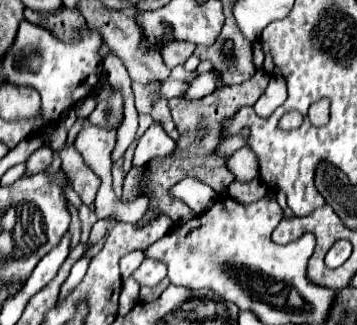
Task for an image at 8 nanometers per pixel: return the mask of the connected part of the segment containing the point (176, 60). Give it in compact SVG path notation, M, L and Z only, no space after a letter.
M167 44L165 48L161 48L161 56L167 68L175 68L179 64L185 64L193 50L195 50L193 44Z

